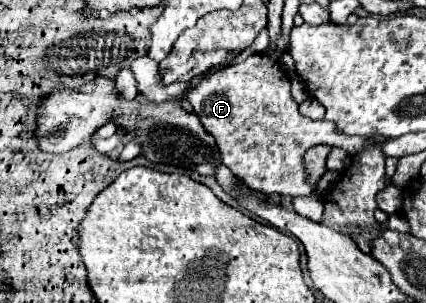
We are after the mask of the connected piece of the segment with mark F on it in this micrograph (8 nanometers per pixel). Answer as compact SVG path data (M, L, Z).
M255 54L247 58L245 64L229 66L229 70L217 70L203 78L197 86L191 86L189 82L165 86L159 78L161 74L157 70L157 62L149 56L137 58L131 64L131 70L137 78L143 100L165 102L185 98L193 106L193 112L199 116L203 128L215 138L215 144L221 152L221 162L255 190L269 194L275 192L281 196L309 196L313 190L305 180L303 154L311 146L329 144L339 146L349 154L357 154L359 148L367 144L367 138L345 136L337 132L330 121L324 119L315 122L303 118L291 98L289 78L281 72L279 62L267 54Z

